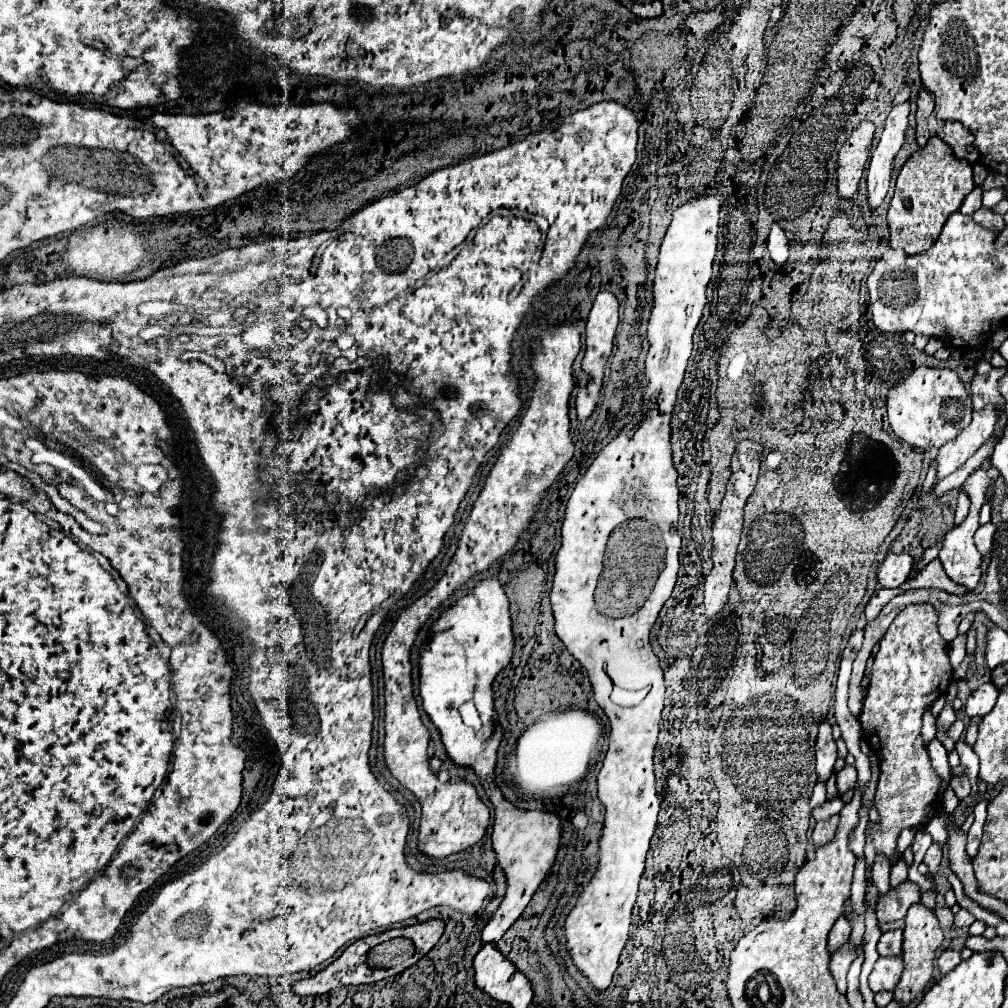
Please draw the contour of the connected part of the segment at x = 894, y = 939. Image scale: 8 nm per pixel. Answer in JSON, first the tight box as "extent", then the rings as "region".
{"extent":[877,928,903,956],"region":[[[901,928],[885,930],[877,944],[877,952],[881,956],[901,956],[901,946],[903,946],[903,930]]]}

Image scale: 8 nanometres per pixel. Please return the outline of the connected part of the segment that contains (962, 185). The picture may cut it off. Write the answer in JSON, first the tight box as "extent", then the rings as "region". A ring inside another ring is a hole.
{"extent":[887,136,975,254],"region":[[[937,136],[929,138],[901,168],[895,184],[895,194],[887,212],[891,228],[891,248],[901,248],[907,254],[919,254],[933,246],[949,214],[957,212],[963,198],[975,188],[971,164],[953,156],[951,148]]]}

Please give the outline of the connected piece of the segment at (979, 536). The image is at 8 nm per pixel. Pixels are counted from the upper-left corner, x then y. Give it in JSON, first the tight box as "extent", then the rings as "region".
{"extent":[975,522,997,554],"region":[[[989,522],[989,524],[981,526],[981,528],[975,532],[975,544],[977,544],[977,550],[979,550],[981,554],[987,554],[987,552],[991,550],[995,530],[997,530],[997,528],[995,528],[995,526]]]}

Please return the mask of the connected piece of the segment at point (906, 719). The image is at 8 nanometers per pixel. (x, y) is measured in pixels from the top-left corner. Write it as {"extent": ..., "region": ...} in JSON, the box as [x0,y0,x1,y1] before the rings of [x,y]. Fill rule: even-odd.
{"extent":[859,604,953,858],"region":[[[913,604],[903,608],[895,620],[891,622],[885,636],[879,640],[879,650],[875,654],[873,662],[873,674],[871,684],[863,702],[863,710],[859,716],[861,722],[861,736],[867,744],[871,744],[873,752],[879,758],[879,784],[875,792],[875,808],[879,810],[881,824],[871,824],[873,832],[873,846],[877,852],[885,854],[887,858],[893,858],[899,832],[903,828],[915,828],[915,826],[927,826],[933,816],[937,816],[937,794],[941,786],[941,778],[931,766],[927,746],[921,738],[921,716],[923,710],[933,704],[939,696],[943,696],[951,684],[953,668],[947,654],[947,642],[937,632],[937,612],[931,604]]]}

